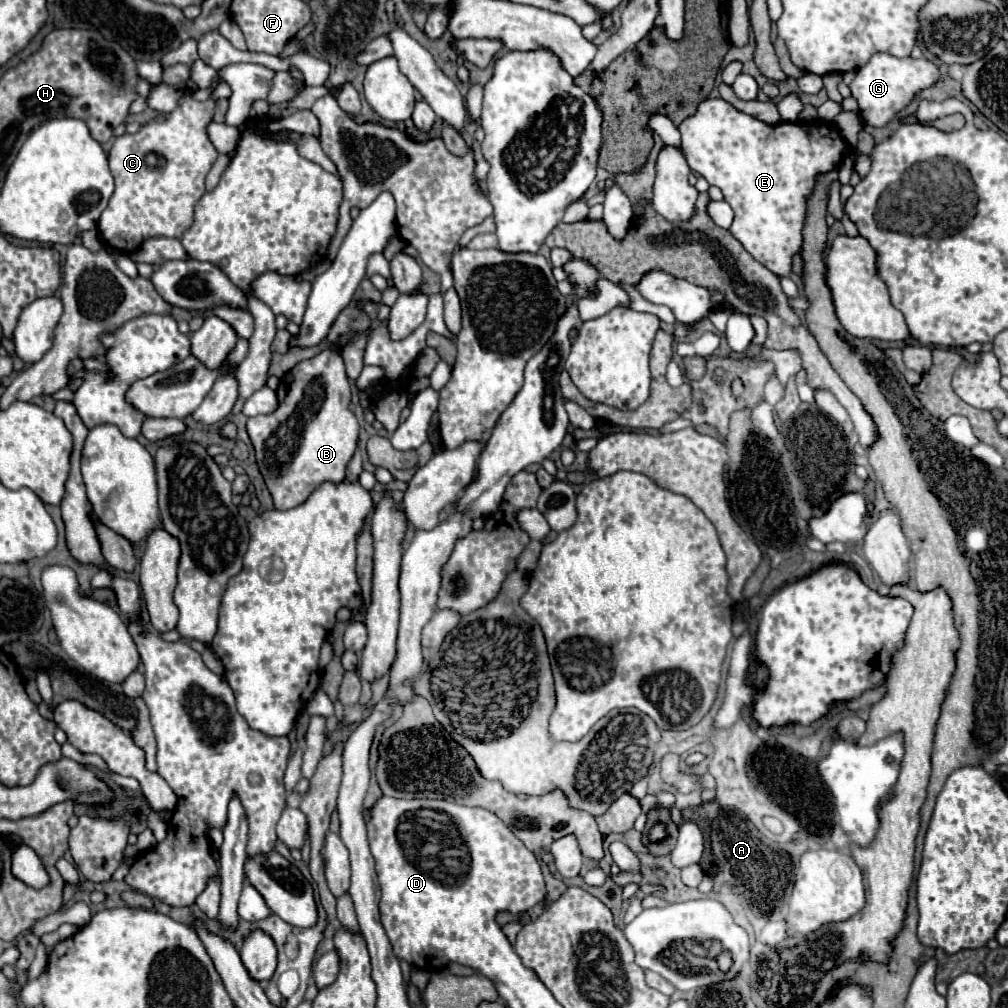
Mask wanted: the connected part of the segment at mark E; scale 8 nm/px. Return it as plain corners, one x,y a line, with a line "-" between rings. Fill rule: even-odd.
704,99
696,113
686,117
678,131
682,135
682,151
686,155
688,167
694,173
700,173
710,185
716,185
724,201
730,203
734,211
734,221
730,225
730,233
742,243
742,247
764,267
768,267
778,277
790,277
792,273
792,257
802,251
804,243
804,225
806,225
806,209
808,199
814,193
816,177
820,173
830,173
842,163
842,157
848,155
854,163
858,159
856,151
848,147
844,137
840,135
838,127
832,125
832,121
808,121
806,125
800,123
776,123
768,125
752,115
746,115
738,111
734,105
730,105
724,99

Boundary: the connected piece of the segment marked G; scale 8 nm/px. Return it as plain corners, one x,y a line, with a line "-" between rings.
874,55
864,67
858,69
854,81
850,83
852,97
860,105
860,115
866,125
872,127
884,127
888,125
900,111
904,111
912,99
928,87
934,87
942,81
942,73
936,63
920,57
906,57
906,59
896,59
894,55

